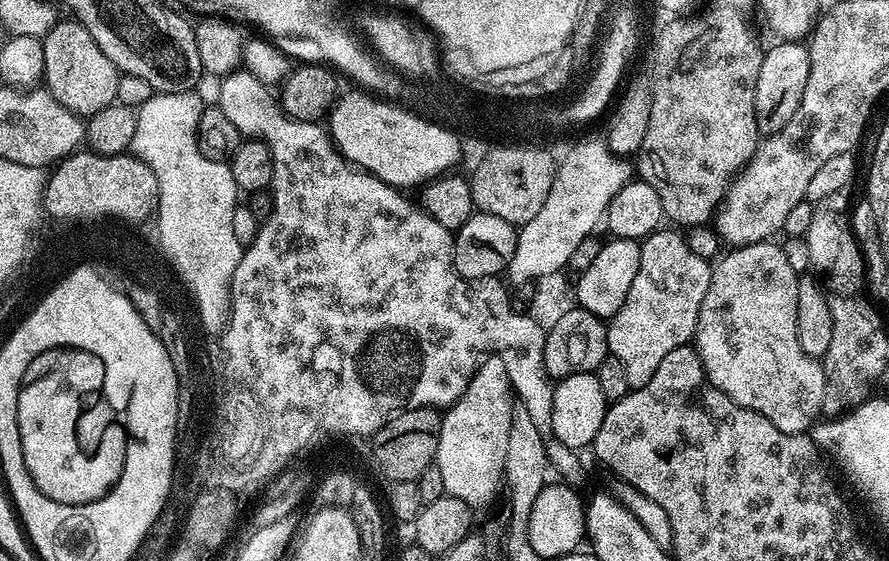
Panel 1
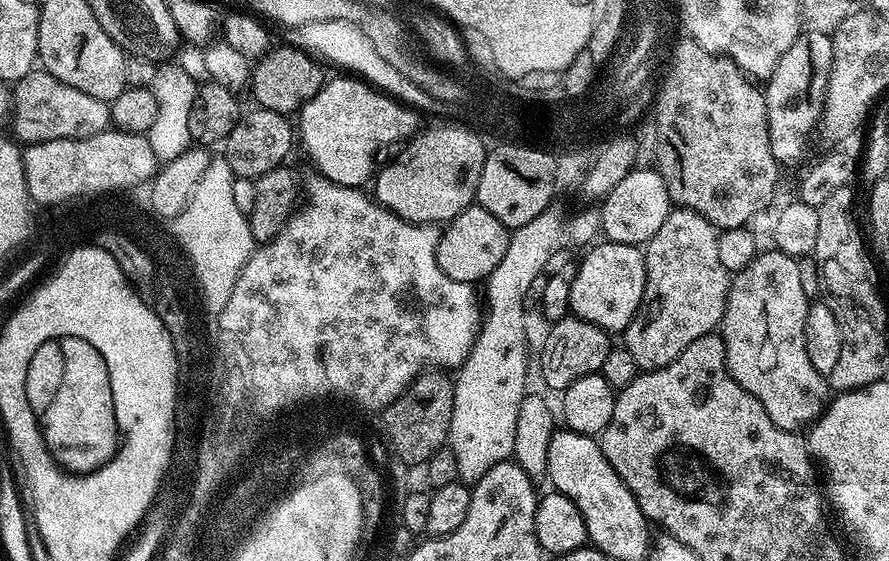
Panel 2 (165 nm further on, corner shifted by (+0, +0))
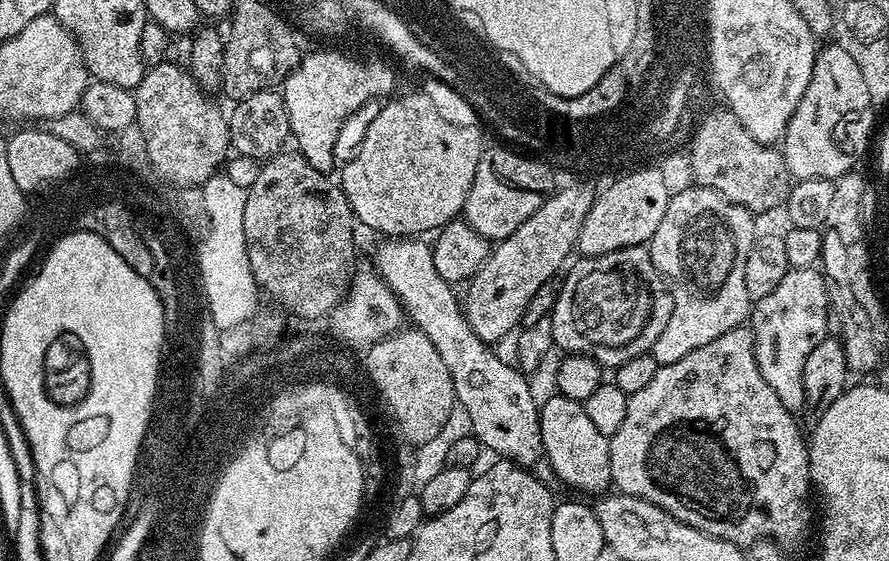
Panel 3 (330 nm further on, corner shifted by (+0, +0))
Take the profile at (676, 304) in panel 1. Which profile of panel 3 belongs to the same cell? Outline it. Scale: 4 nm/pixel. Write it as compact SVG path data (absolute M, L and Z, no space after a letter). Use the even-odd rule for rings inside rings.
M691 187L669 195L666 214L662 214L662 222L658 222L658 230L647 245L654 266L665 280L674 282L670 322L666 322L651 350L657 365L686 358L726 330L741 327L750 316L746 258L758 239L757 217L714 190Z

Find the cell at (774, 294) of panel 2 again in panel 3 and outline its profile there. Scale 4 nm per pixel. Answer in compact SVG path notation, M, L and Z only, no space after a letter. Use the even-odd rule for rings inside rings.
M819 267L791 269L782 282L778 282L766 298L755 301L751 309L750 327L758 370L762 370L762 378L770 382L774 394L782 398L782 406L790 413L803 409L802 366L806 366L806 354L828 335L828 310L828 283Z

